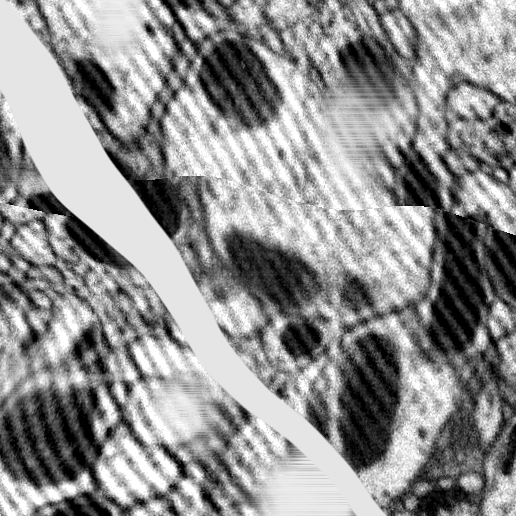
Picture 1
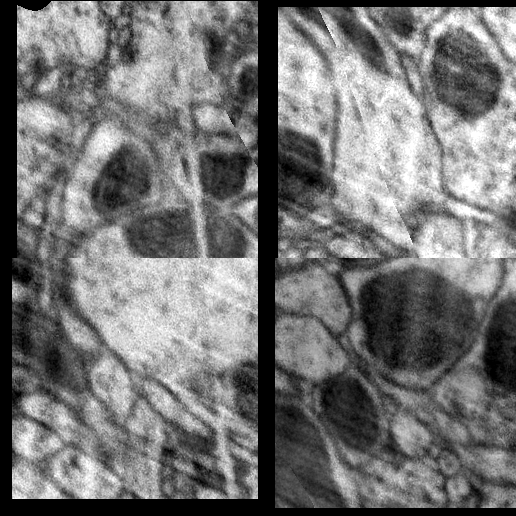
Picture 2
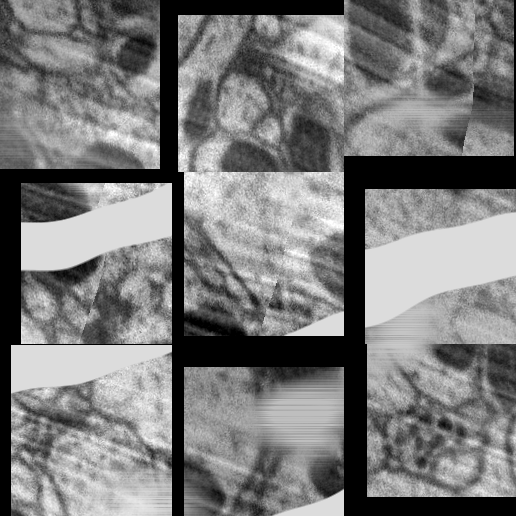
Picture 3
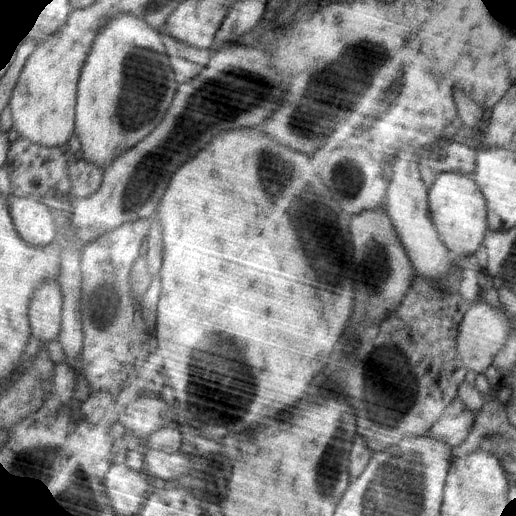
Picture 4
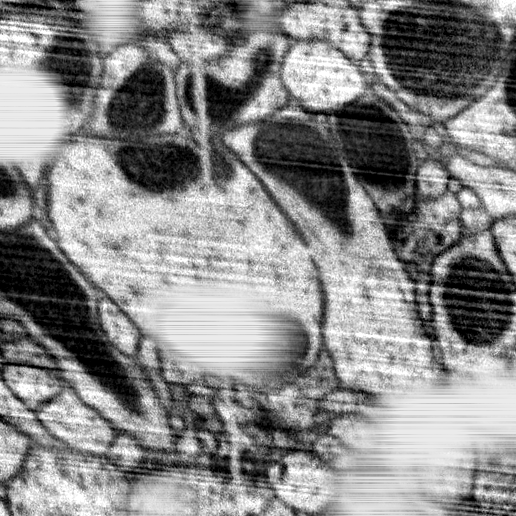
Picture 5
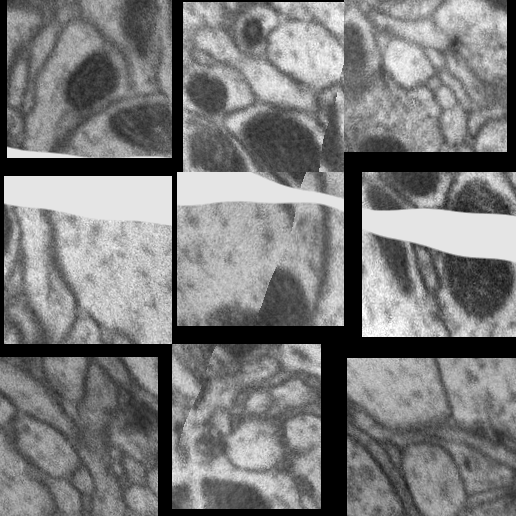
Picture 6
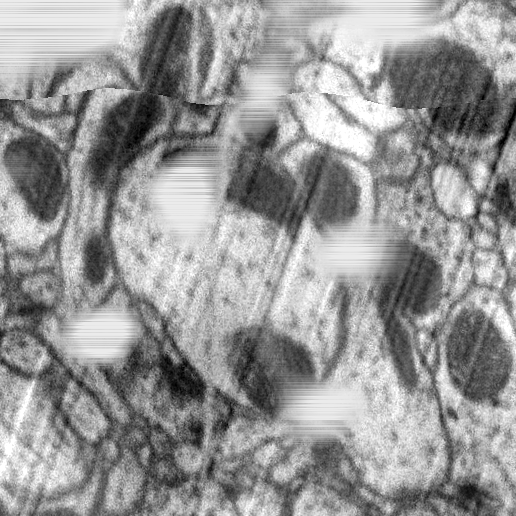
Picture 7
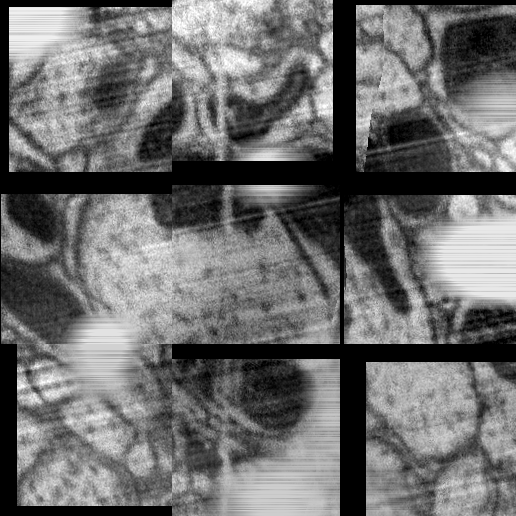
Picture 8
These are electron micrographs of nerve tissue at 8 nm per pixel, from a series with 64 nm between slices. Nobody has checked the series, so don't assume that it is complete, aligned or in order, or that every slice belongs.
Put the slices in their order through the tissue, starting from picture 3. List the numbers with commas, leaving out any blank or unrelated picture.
3, 1, 4, 7, 6, 2, 8, 5

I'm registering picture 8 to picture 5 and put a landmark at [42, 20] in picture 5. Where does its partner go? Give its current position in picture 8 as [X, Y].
[93, 35]

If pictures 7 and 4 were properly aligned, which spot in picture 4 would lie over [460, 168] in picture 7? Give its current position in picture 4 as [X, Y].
[490, 324]

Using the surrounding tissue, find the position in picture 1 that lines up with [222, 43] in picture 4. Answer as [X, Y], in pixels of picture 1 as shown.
[488, 360]

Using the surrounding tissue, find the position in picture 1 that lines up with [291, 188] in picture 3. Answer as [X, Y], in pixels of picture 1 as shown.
[312, 229]

